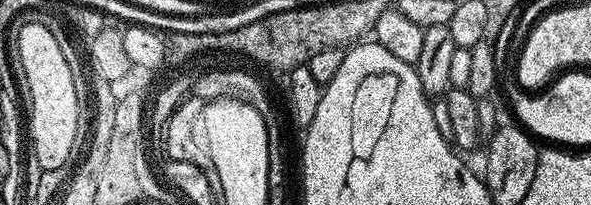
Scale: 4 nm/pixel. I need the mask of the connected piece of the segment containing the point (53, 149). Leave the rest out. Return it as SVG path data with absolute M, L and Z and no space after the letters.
M45 21L28 22L20 28L20 62L28 76L30 97L30 142L43 172L58 170L76 150L77 96L73 74L62 51L63 43L45 26Z

